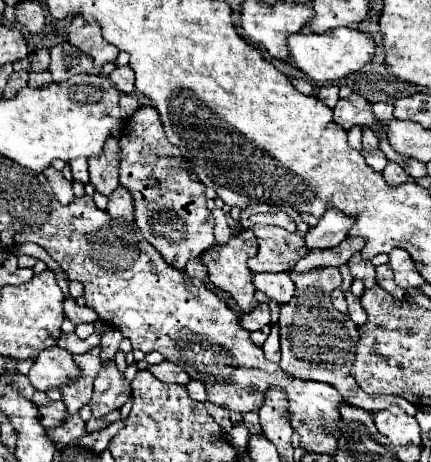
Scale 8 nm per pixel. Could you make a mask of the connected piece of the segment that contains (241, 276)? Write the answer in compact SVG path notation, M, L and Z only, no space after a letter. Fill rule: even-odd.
M241 230L239 234L231 236L231 240L223 246L213 246L211 250L203 252L201 260L203 264L207 264L209 268L209 280L211 284L215 284L217 288L225 290L227 294L231 294L231 298L237 302L237 306L241 308L241 312L253 312L257 308L257 300L255 300L255 286L251 282L253 274L247 268L247 260L251 254L257 254L257 238L253 234L253 230Z

